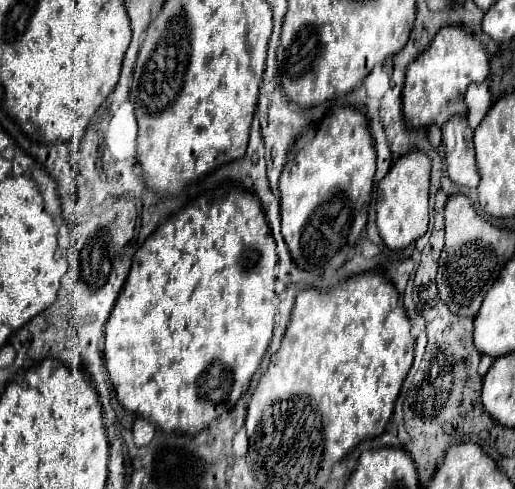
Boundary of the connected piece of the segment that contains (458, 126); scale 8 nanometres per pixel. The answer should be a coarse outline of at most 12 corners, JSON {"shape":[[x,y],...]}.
{"shape":[[451,117],[441,127],[449,179],[477,187],[473,129]]}

